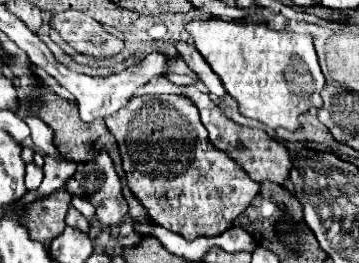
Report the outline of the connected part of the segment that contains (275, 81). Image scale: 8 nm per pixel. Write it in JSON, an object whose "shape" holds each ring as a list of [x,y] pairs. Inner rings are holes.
{"shape":[[[219,18],[207,22],[191,22],[187,30],[211,66],[219,76],[229,96],[239,104],[239,112],[247,118],[255,118],[269,128],[299,130],[299,116],[311,106],[321,108],[321,90],[325,78],[321,74],[313,38],[295,32],[275,32],[267,24],[255,22],[225,22]]]}

